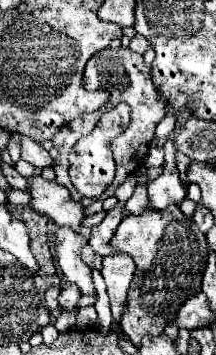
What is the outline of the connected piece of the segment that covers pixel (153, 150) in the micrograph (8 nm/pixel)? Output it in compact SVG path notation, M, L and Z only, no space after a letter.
M151 146L146 157L145 166L150 167L159 167L164 162L164 150L156 146Z

